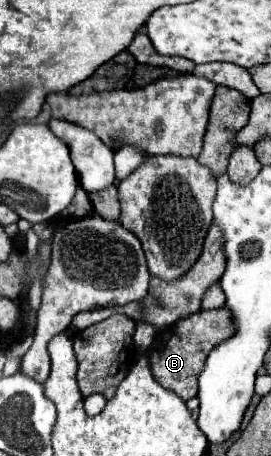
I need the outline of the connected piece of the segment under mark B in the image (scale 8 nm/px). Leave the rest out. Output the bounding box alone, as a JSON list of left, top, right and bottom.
[150,308,234,400]

